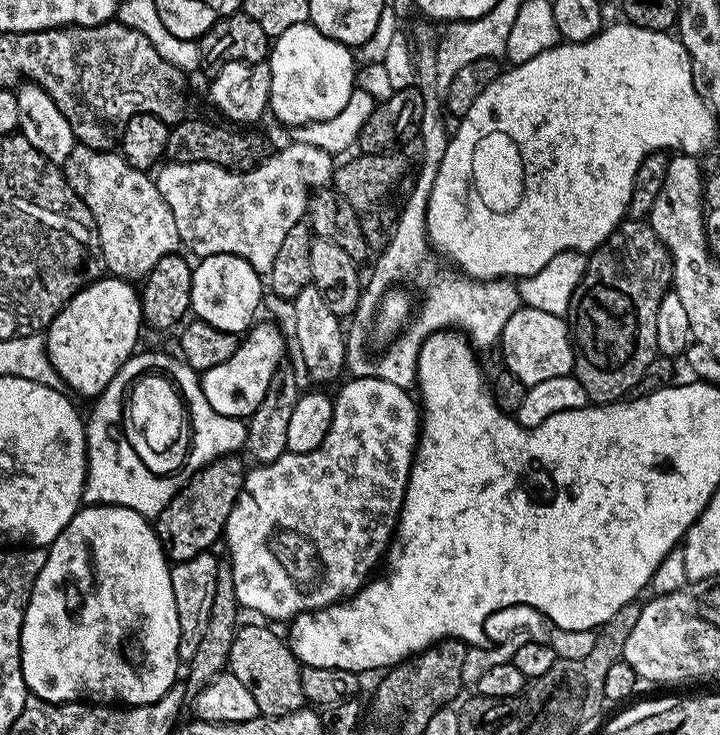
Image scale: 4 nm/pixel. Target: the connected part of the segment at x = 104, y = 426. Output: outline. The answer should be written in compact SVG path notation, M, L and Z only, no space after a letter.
M137 351L121 368L106 390L95 397L92 413L86 416L88 477L84 479L83 503L117 504L149 518L159 517L174 494L200 468L217 456L236 454L245 447L248 426L243 419L223 416L206 402L201 377L183 359L164 352Z

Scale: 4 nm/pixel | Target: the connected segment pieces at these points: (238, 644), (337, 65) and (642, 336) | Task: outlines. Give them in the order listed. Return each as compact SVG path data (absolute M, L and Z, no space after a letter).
M241 623L237 627L234 646L230 646L227 671L232 672L246 690L250 690L263 715L281 716L297 712L306 704L300 681L301 665L285 637L283 640L278 633L267 628L267 623L264 624Z
M309 22L290 26L271 41L267 58L270 70L268 107L287 126L334 118L354 91L354 52L349 45L326 38Z
M625 219L588 256L586 274L572 295L570 331L576 354L574 375L578 382L582 382L582 386L586 386L586 394L593 405L603 406L623 401L635 389L638 378L642 378L642 373L646 371L646 366L654 362L658 355L659 303L670 292L671 283L672 255L658 238L658 234L654 234L651 223L644 220Z

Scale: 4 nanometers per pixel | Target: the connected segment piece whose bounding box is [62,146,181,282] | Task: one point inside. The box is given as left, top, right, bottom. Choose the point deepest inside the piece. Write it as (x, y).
(136, 229)

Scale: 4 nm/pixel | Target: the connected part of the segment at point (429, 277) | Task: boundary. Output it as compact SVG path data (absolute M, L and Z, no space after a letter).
M427 18L419 19L412 24L412 44L416 47L416 72L420 75L418 87L424 103L419 135L419 139L424 140L424 165L420 168L416 189L413 190L408 205L400 214L396 233L393 236L391 233L390 239L383 245L384 253L376 260L376 272L384 280L409 280L410 283L417 284L424 291L424 301L418 304L402 334L391 341L390 344L393 344L373 364L368 361L368 356L364 353L362 337L349 335L346 340L348 345L346 364L349 369L353 368L356 376L377 376L386 382L394 382L394 386L402 386L409 390L417 387L418 354L424 340L430 338L430 334L445 330L459 330L477 349L495 349L499 345L500 335L506 322L510 322L510 317L522 306L519 287L511 279L473 280L471 276L466 276L463 272L453 270L451 267L440 268L441 261L437 259L430 247L426 231L426 205L434 186L436 171L446 154L450 128L444 125L446 112L442 107L442 95L435 85L436 51L440 42L437 25Z

